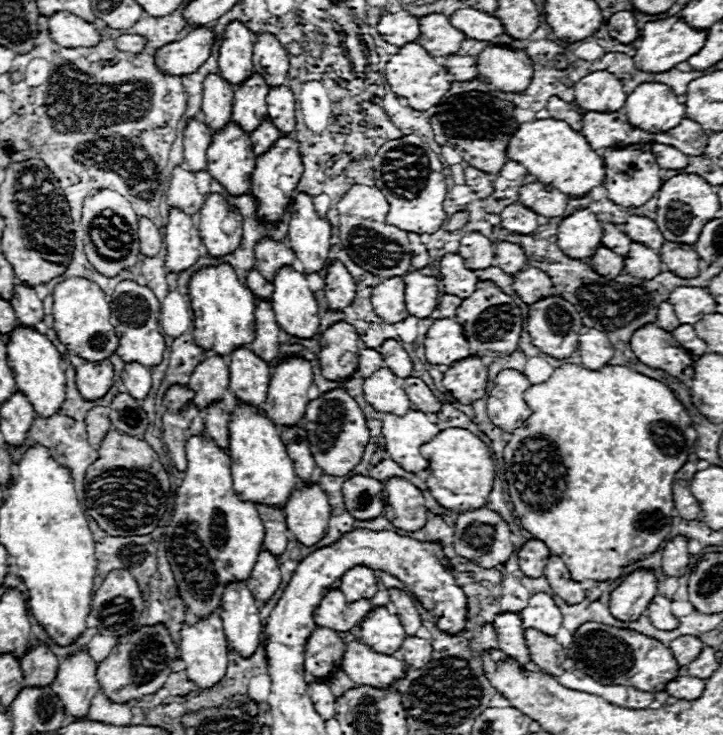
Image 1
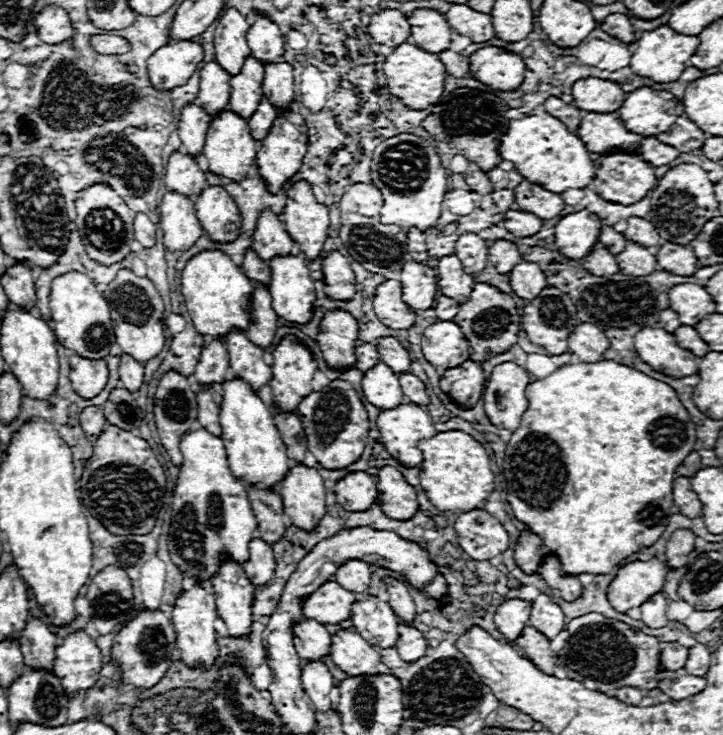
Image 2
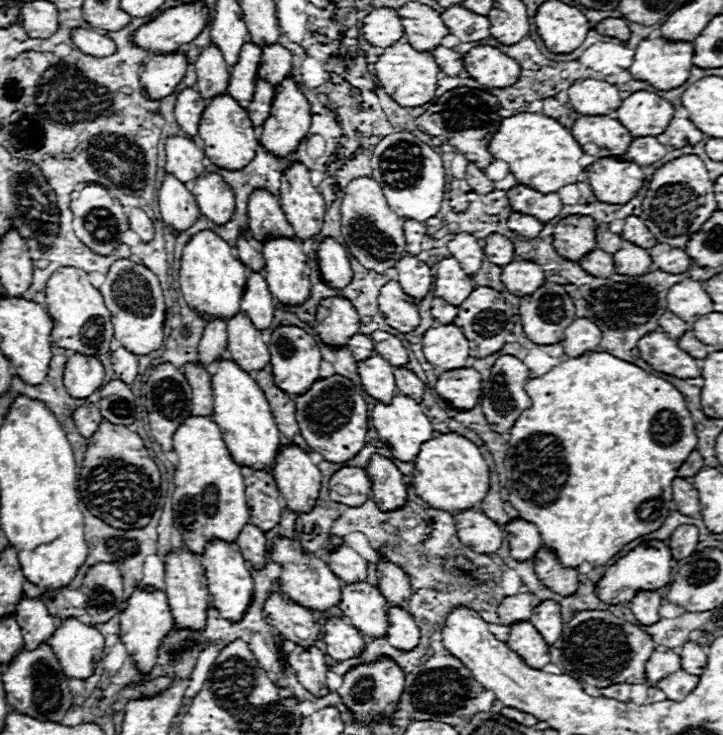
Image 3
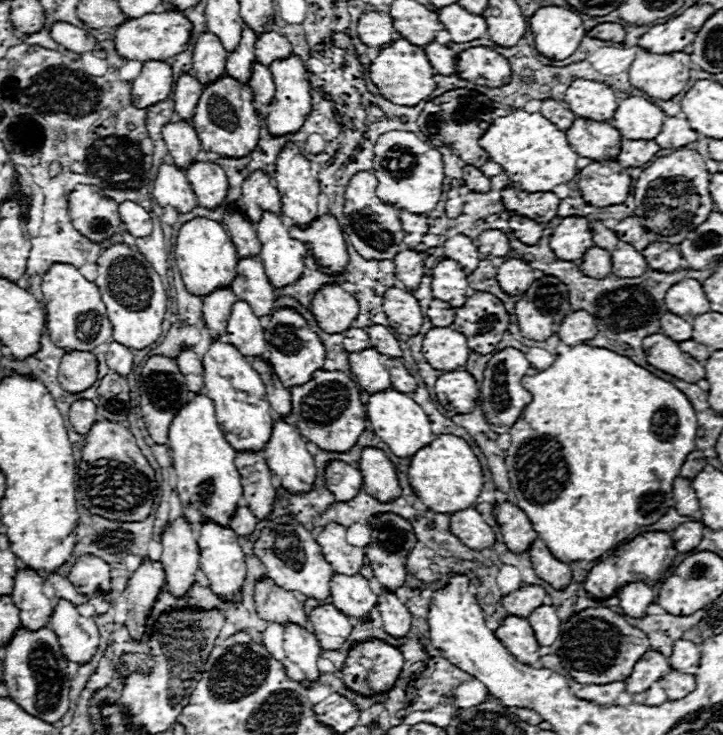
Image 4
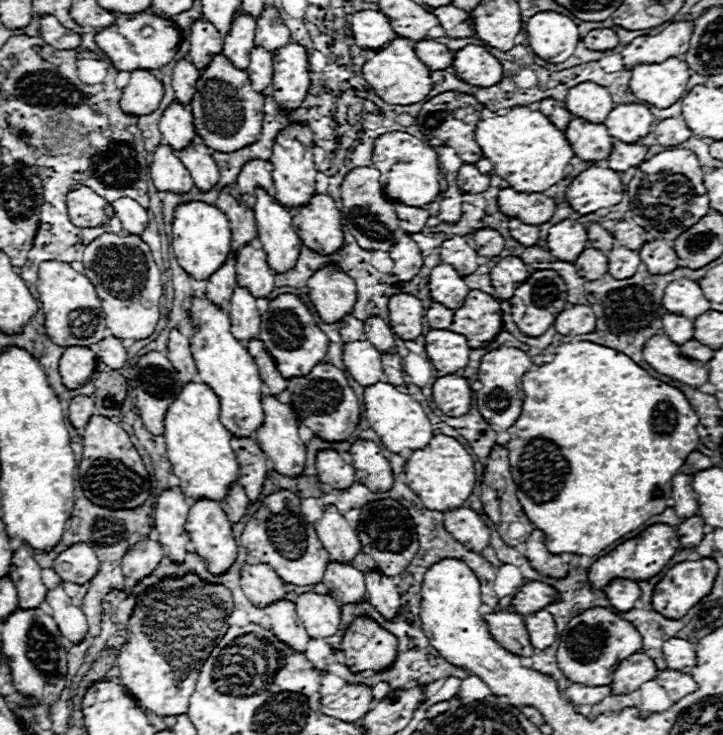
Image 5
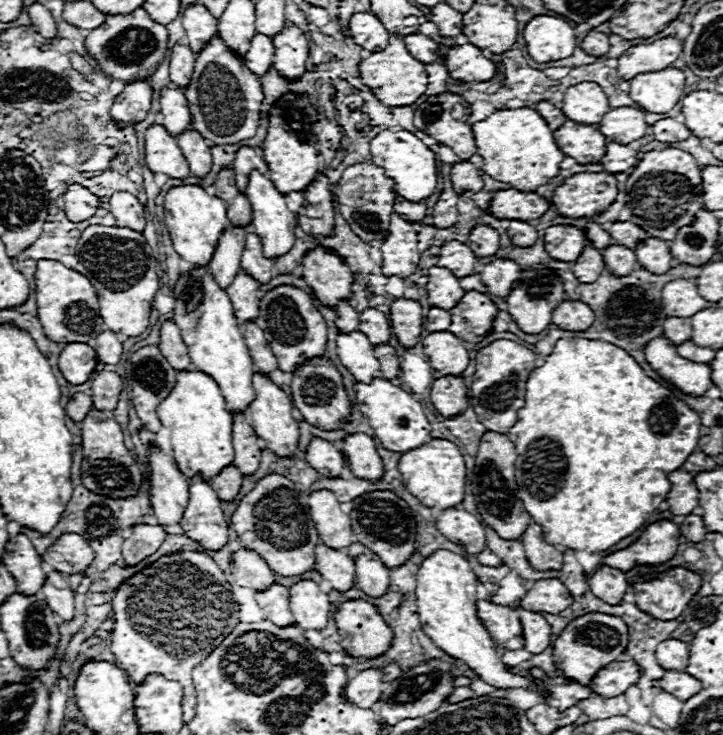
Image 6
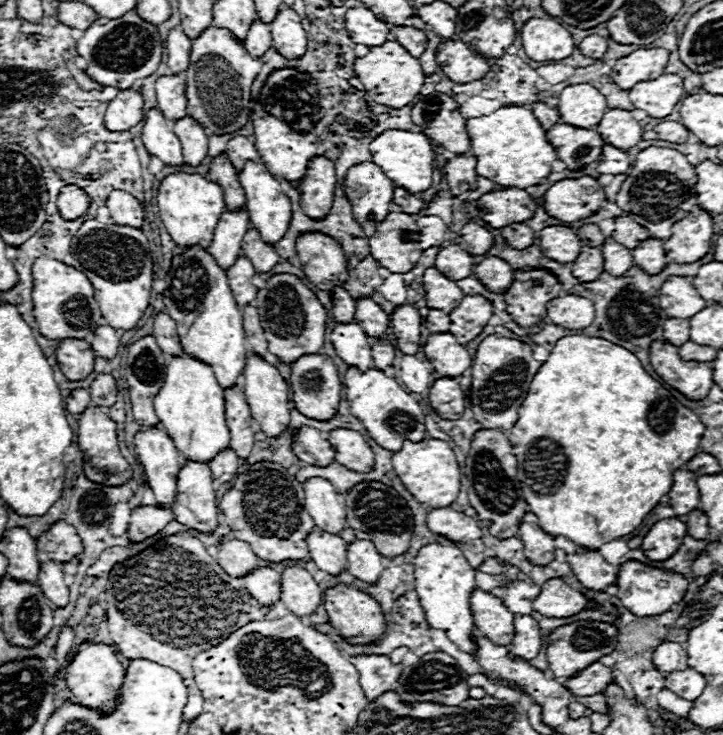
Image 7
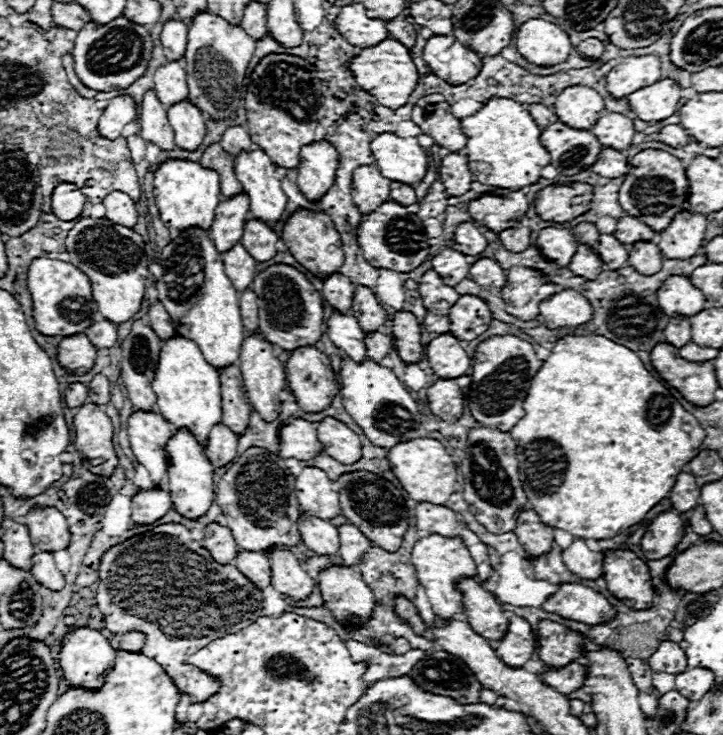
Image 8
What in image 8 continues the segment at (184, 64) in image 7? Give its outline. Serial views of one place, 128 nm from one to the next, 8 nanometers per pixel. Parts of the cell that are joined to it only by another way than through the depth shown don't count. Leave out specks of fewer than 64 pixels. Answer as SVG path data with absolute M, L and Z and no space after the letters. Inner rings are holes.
M170 20L164 24L160 42L162 42L164 56L168 62L176 62L184 56L186 40L188 40L188 26L182 20Z

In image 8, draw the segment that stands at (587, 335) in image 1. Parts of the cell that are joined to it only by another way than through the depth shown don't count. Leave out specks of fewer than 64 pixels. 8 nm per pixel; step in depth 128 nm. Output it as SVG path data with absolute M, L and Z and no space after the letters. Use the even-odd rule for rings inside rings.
M562 290L540 302L540 316L548 328L580 326L592 320L592 306L580 292Z

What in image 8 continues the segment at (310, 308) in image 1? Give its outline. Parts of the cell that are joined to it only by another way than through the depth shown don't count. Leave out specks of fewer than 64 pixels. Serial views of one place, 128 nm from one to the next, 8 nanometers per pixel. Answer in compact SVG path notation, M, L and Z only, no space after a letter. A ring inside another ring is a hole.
M262 150L240 152L234 162L234 172L250 198L250 216L268 222L270 226L280 222L288 198L280 180L274 178L272 160Z

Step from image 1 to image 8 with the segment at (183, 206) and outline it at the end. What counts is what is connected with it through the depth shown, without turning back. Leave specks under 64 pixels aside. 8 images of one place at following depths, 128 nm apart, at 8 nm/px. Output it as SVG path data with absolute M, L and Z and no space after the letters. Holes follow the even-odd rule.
M168 62L160 66L154 74L154 90L162 104L172 106L172 102L182 102L188 96L186 72L178 62Z

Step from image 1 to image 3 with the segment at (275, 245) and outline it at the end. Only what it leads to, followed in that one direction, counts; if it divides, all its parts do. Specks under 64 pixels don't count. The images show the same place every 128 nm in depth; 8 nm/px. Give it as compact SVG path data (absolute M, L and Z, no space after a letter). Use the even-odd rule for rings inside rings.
M254 190L248 202L248 216L250 216L250 234L264 242L272 234L284 234L286 238L294 238L292 226L288 224L278 198L266 190Z

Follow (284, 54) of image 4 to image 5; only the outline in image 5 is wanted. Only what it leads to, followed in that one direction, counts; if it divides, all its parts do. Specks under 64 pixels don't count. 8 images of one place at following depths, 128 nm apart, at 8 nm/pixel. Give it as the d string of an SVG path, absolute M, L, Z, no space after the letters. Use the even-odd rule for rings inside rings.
M266 8L264 14L256 20L256 36L254 44L264 46L266 50L278 50L280 46L286 46L290 42L290 32L280 18L276 8Z

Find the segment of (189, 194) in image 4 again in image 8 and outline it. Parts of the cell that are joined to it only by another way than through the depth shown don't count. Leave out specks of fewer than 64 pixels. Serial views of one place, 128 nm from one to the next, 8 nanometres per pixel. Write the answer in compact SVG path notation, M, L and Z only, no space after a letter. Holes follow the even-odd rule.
M154 90L144 94L138 122L140 122L140 136L146 142L156 144L160 150L174 150L176 148L174 132L172 132L168 118L166 118L166 108L158 102Z

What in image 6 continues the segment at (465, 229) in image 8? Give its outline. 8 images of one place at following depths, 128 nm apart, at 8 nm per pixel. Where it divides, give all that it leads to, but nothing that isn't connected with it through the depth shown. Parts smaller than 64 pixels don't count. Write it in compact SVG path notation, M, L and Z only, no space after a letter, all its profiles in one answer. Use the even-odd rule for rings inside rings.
M474 226L468 234L466 244L472 248L472 252L480 258L494 256L500 248L500 234L490 226Z

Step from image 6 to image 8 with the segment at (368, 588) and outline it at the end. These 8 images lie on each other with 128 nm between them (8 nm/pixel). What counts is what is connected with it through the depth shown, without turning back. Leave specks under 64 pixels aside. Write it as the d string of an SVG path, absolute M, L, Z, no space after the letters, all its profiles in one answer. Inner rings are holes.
M352 524L338 528L340 534L340 556L346 566L356 566L362 562L364 554L372 548L372 542Z

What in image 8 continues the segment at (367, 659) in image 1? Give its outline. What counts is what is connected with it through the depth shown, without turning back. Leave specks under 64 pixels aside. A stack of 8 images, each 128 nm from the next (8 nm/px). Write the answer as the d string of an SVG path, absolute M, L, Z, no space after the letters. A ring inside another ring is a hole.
M268 550L270 556L270 568L272 568L272 588L278 590L284 596L290 596L292 600L300 602L306 600L314 588L316 580L308 576L308 572L300 566L298 558L288 550Z

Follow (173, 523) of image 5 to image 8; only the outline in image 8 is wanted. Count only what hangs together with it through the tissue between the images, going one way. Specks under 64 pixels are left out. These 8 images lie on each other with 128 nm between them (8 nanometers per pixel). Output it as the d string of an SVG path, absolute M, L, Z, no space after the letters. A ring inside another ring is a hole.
M132 412L128 418L128 440L136 460L150 472L152 484L162 486L168 472L166 444L174 434L174 426L158 412Z

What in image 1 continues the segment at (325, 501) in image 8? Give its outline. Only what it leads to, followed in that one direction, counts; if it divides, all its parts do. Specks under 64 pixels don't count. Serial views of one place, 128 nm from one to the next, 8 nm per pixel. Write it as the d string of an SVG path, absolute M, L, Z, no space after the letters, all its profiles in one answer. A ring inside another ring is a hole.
M354 566L342 576L340 590L344 590L347 602L356 602L356 598L374 598L378 590L378 580L372 568L366 566Z

